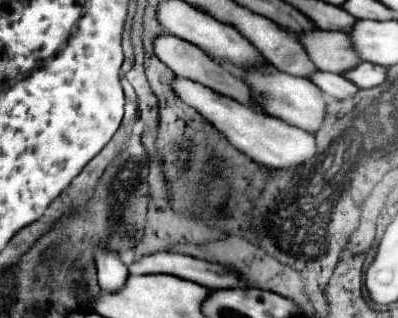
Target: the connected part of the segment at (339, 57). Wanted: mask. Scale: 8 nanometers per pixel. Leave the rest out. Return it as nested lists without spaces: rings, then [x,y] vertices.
[[[306,32],[304,36],[298,36],[308,50],[308,56],[322,72],[334,72],[344,74],[352,68],[356,68],[362,60],[356,54],[352,40],[344,32]]]

